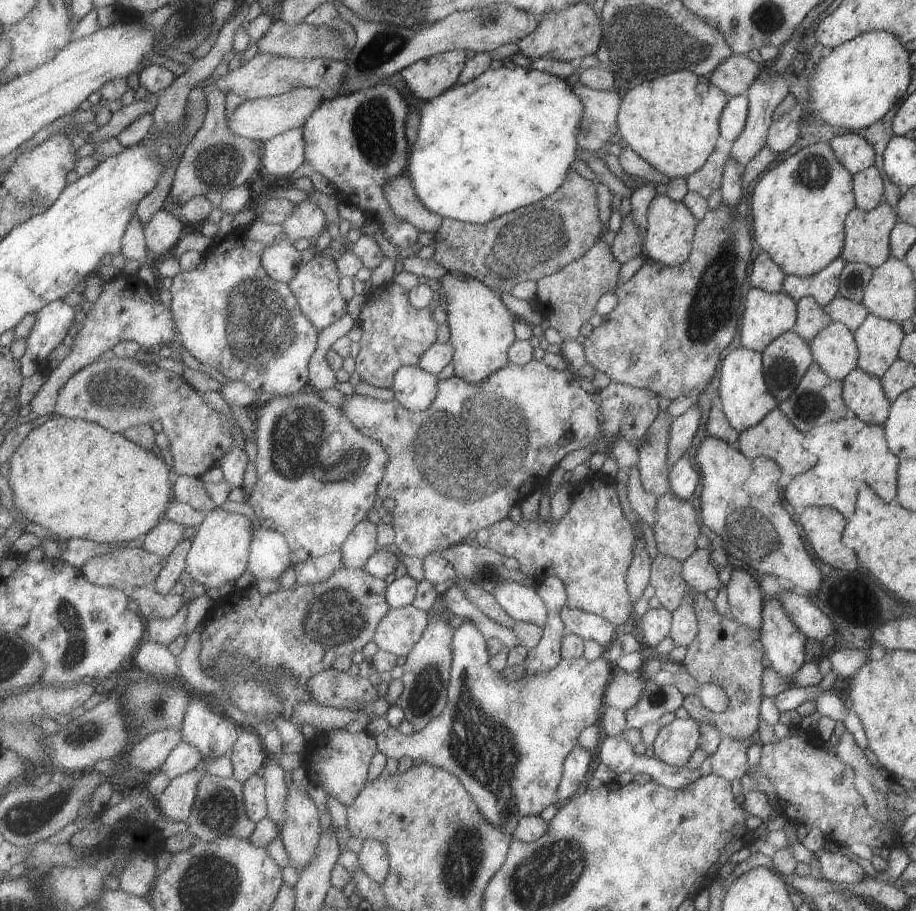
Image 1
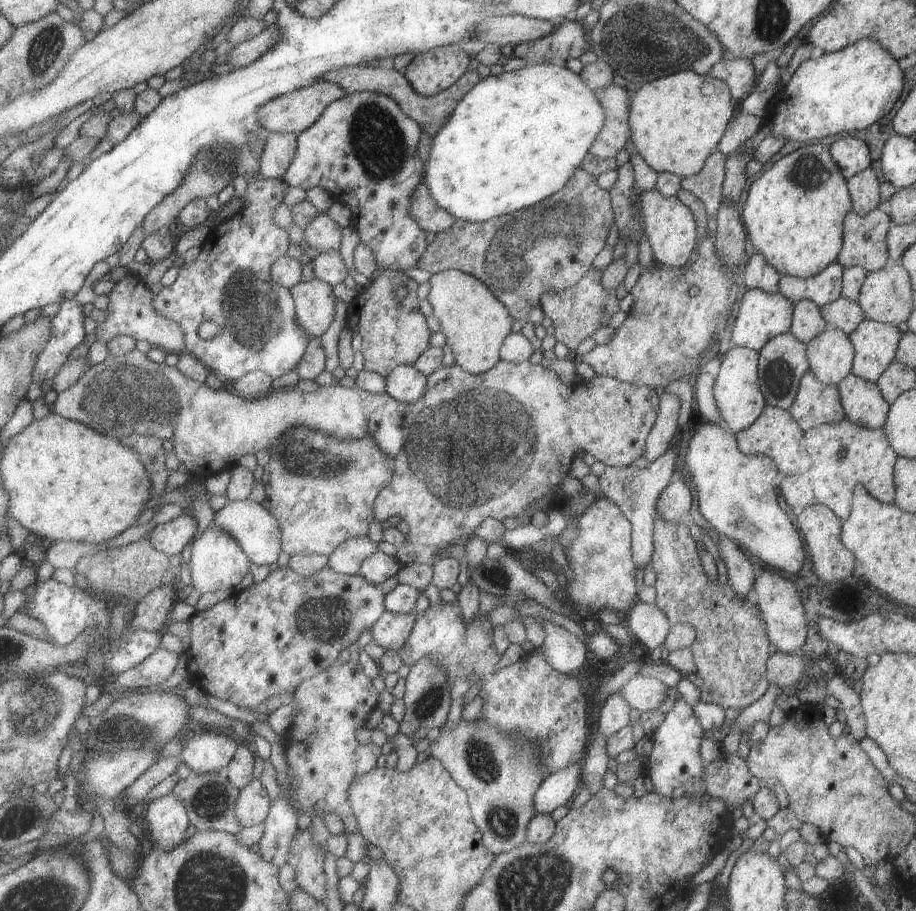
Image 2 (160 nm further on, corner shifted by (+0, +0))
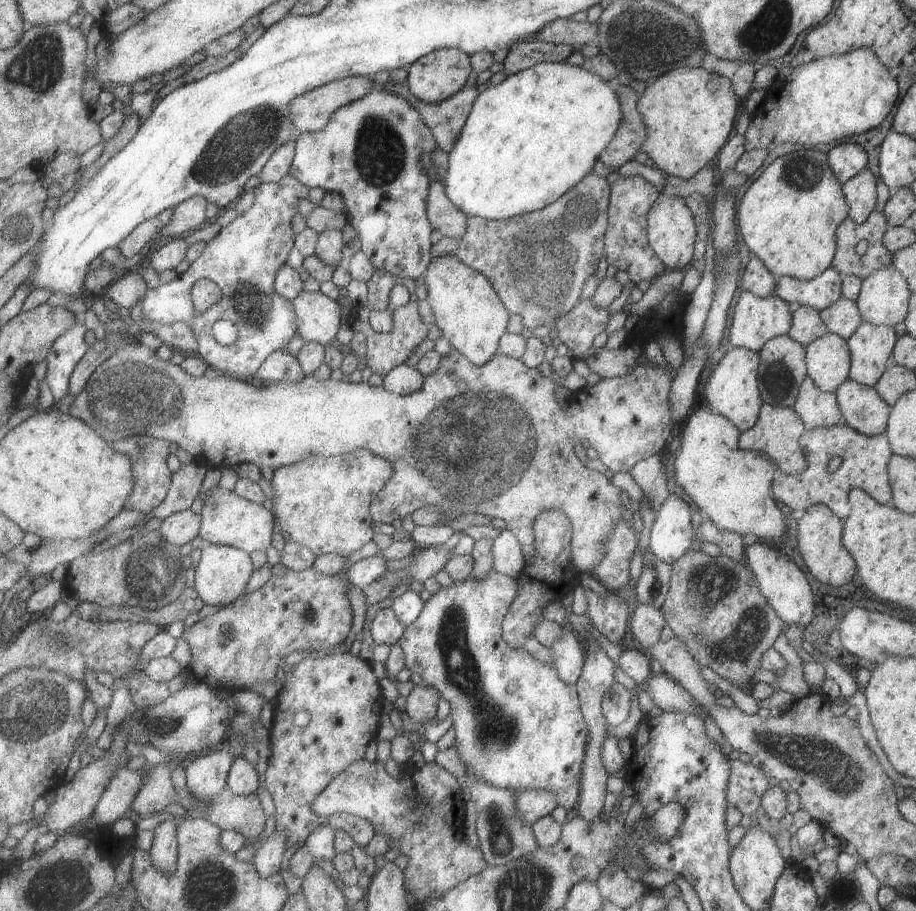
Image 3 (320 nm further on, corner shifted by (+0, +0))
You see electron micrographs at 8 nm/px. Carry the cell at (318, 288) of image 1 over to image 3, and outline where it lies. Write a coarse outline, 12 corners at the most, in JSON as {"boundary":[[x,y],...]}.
{"boundary":[[303,291],[294,300],[304,342],[329,345],[346,321],[341,304]]}

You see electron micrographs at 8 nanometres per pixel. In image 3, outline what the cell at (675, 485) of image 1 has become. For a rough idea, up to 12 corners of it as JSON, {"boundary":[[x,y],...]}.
{"boundary":[[669,493],[649,530],[648,549],[672,564],[695,538],[693,510]]}

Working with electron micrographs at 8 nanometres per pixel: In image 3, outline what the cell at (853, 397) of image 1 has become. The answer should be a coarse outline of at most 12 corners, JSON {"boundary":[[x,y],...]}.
{"boundary":[[847,378],[834,393],[844,424],[884,434],[890,406]]}

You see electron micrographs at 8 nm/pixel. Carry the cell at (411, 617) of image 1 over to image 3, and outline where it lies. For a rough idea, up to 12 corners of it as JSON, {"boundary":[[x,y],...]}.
{"boundary":[[393,607],[376,612],[370,623],[375,644],[395,645],[406,624]]}

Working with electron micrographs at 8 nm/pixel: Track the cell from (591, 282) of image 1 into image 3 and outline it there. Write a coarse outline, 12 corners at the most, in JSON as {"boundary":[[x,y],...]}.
{"boundary":[[578,303],[555,321],[568,355],[585,359],[610,321],[607,307]]}

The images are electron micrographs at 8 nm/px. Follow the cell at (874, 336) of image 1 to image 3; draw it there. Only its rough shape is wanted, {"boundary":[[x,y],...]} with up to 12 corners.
{"boundary":[[862,322],[846,340],[848,378],[873,387],[890,363],[892,327]]}

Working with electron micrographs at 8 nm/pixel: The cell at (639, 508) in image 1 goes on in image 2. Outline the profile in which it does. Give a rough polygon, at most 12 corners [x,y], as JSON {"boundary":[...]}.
{"boundary":[[654,516],[653,603],[689,647],[700,700],[761,698],[770,642],[752,596],[701,568]]}

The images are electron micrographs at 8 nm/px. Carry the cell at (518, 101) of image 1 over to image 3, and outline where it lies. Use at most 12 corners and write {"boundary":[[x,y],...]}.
{"boundary":[[535,63],[485,89],[443,181],[470,217],[553,203],[622,119],[616,86]]}

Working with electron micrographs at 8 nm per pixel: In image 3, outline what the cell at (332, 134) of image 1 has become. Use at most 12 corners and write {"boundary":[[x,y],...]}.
{"boundary":[[389,89],[296,137],[290,174],[345,197],[378,269],[425,275],[440,146]]}

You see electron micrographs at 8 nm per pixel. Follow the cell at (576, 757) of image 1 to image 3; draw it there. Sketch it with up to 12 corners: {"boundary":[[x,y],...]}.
{"boundary":[[520,791],[516,816],[529,826],[549,815],[554,794]]}

